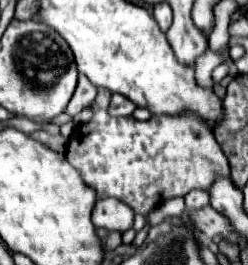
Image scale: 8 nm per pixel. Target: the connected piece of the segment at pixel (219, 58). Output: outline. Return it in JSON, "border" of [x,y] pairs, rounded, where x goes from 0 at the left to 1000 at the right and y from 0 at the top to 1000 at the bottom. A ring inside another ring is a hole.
{"border":[[[847,181],[790,226],[790,302],[831,325],[831,332],[855,332],[863,309],[855,309],[855,264],[887,242],[903,242],[919,226],[919,181],[903,196],[855,196]]]}

